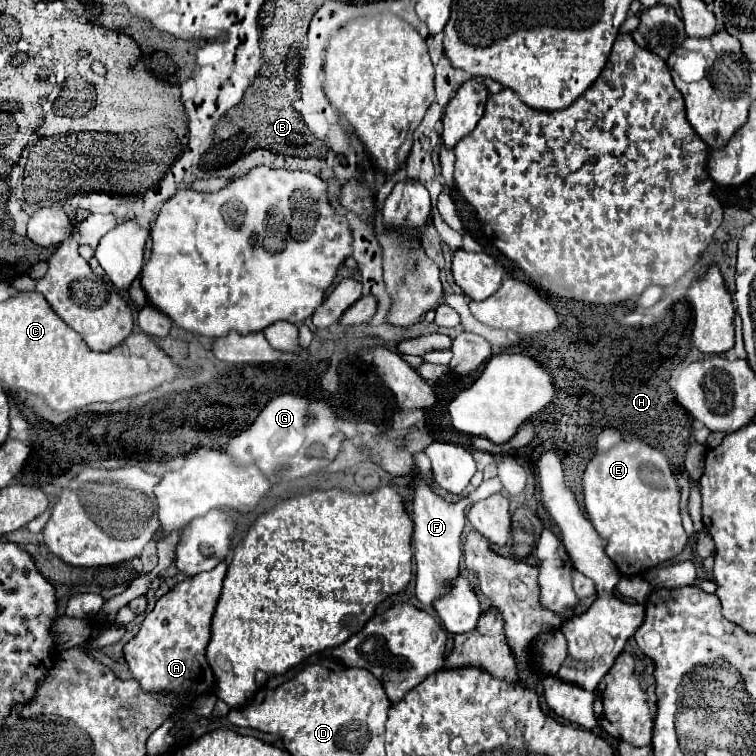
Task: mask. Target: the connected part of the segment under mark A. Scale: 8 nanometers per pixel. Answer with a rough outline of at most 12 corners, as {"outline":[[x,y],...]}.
{"outline":[[227,564],[179,582],[125,644],[147,692],[211,692]]}

